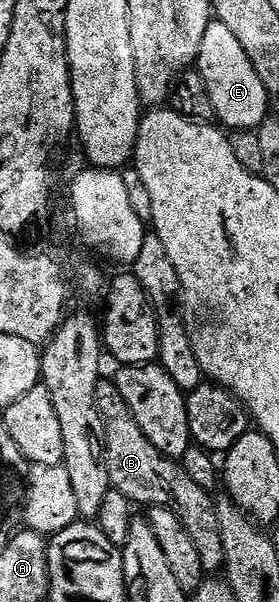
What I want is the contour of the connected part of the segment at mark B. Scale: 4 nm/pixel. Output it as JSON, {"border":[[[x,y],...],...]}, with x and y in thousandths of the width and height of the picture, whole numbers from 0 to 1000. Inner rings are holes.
{"border":[[[358,631],[341,663],[369,706],[369,756],[398,812],[434,817],[434,824],[477,837],[498,839],[502,834],[513,844],[606,844],[606,850],[620,850],[620,857],[663,870],[663,884],[677,884],[706,917],[720,917],[731,955],[781,955],[799,947],[806,904],[792,904],[771,827],[746,814],[717,811],[631,762],[591,759],[563,751],[563,744],[548,744],[548,738],[534,738],[534,724],[505,718],[491,698],[462,684],[462,671],[448,671],[434,651],[419,651],[409,633]]]}

